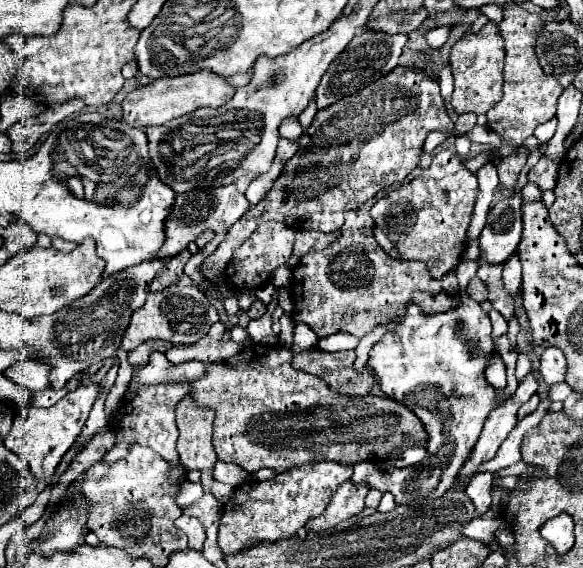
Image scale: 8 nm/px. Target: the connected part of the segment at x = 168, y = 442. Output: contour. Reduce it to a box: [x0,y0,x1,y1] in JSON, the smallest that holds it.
[105,384,189,462]

